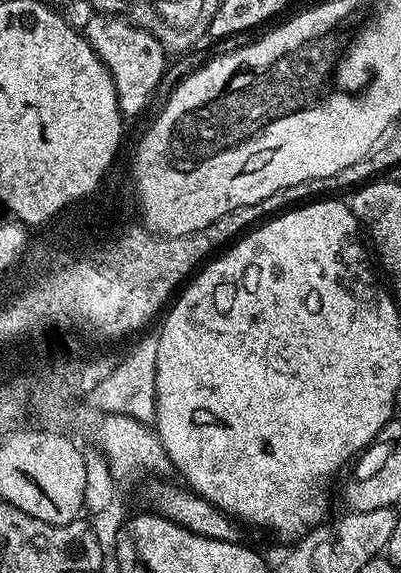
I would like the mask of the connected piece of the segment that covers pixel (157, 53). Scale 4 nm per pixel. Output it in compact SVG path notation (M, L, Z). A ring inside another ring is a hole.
M96 16L85 26L82 33L92 45L92 51L108 67L116 85L116 95L120 100L120 113L125 116L140 114L148 106L148 101L156 94L160 81L164 78L164 46L154 35L140 27L129 24L120 16Z

